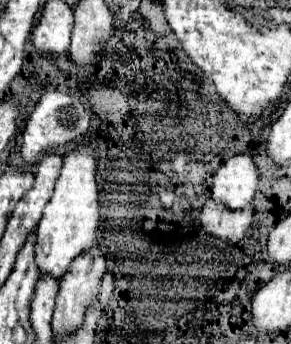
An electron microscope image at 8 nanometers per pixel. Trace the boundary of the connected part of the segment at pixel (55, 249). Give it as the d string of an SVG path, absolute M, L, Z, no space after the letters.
M76 144L64 154L64 164L54 186L54 194L44 208L44 216L36 228L36 264L40 274L52 274L62 278L72 264L76 254L92 246L96 240L96 228L100 222L98 214L98 186L96 186L96 158L98 154L82 144Z

